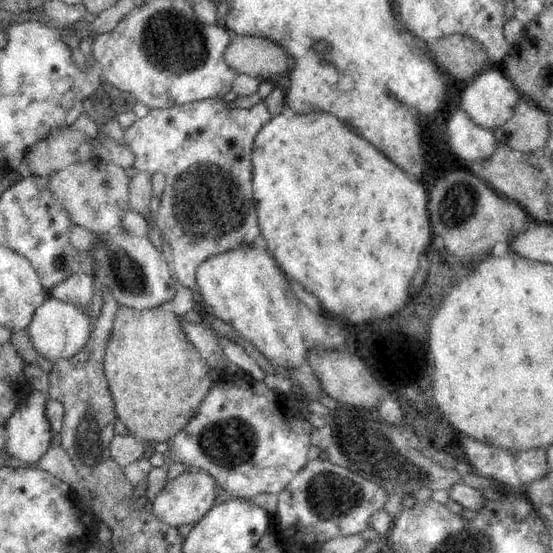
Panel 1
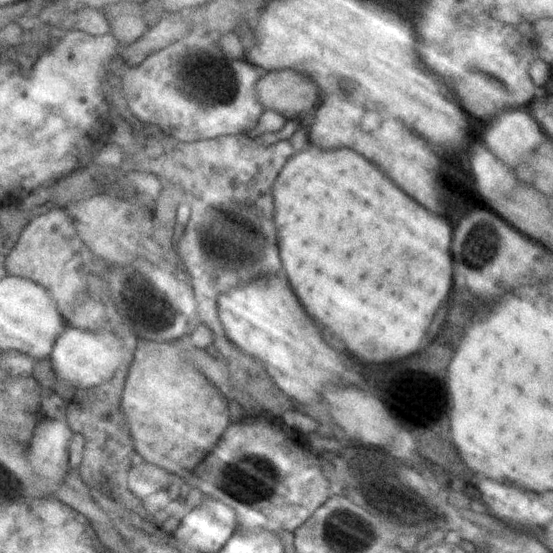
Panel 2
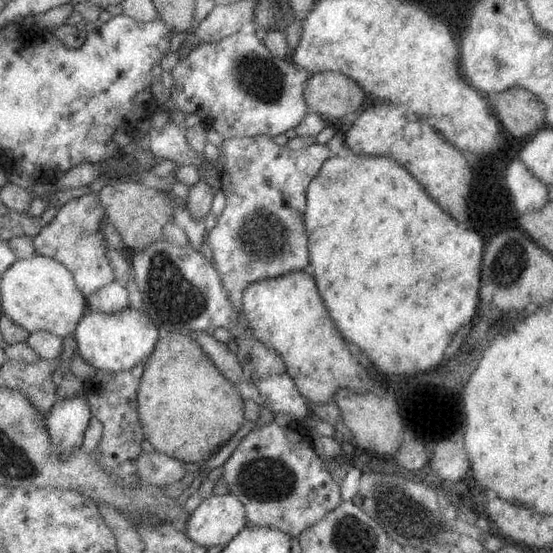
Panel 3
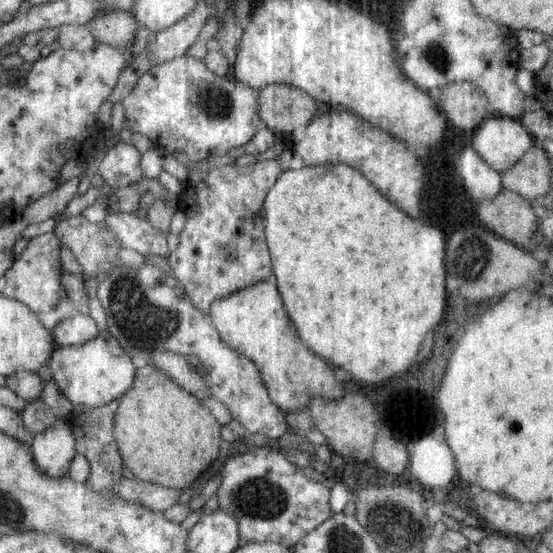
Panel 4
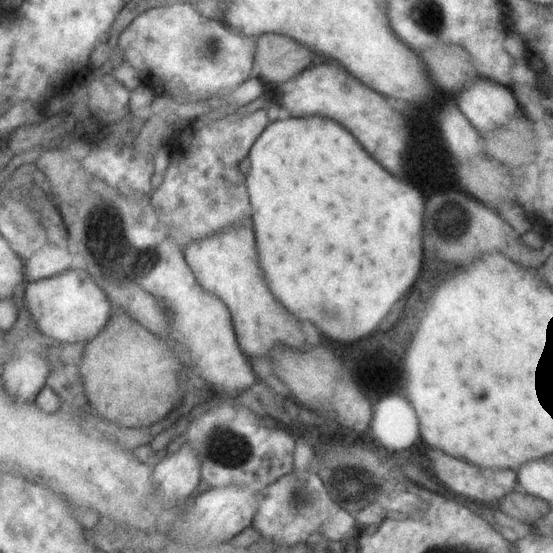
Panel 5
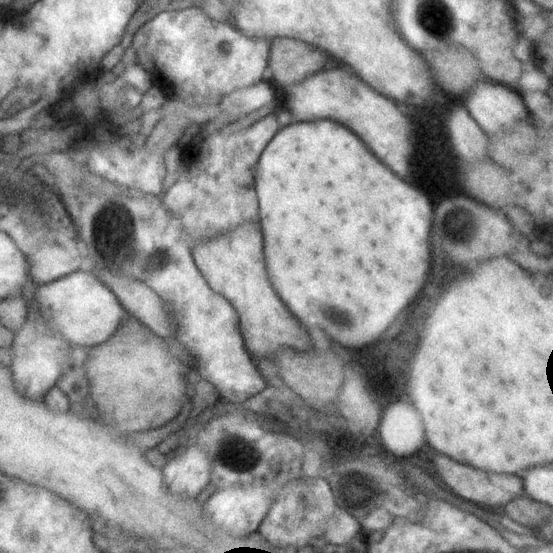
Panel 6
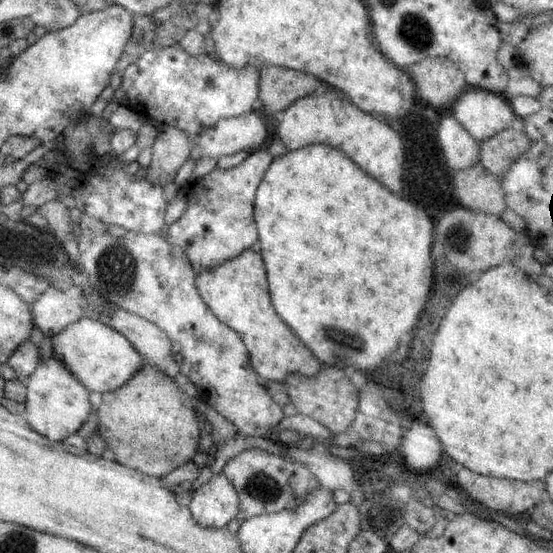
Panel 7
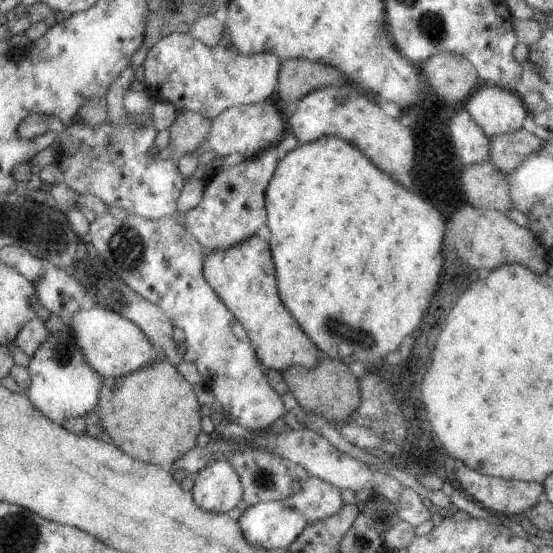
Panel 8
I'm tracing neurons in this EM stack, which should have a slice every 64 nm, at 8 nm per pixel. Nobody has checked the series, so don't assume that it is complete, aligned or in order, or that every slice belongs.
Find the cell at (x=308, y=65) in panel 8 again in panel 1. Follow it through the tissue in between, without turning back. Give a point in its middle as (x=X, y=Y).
(x=246, y=55)

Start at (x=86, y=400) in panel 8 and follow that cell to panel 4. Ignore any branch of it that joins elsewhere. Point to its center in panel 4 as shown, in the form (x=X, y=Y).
(x=53, y=450)

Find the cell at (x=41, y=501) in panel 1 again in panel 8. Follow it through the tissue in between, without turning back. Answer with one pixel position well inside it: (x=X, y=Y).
(x=10, y=539)

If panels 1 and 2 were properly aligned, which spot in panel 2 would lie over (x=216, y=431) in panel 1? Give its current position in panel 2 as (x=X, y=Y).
(x=234, y=466)

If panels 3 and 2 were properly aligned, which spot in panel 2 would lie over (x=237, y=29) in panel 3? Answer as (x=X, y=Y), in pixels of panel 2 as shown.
(x=188, y=33)

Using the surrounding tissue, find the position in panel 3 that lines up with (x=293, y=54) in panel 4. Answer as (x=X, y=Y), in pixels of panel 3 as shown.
(x=349, y=42)

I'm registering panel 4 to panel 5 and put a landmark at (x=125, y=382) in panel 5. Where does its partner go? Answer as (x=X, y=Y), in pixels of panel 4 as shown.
(x=157, y=442)

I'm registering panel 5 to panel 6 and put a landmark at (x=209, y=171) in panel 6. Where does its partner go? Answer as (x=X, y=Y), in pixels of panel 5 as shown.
(x=198, y=167)

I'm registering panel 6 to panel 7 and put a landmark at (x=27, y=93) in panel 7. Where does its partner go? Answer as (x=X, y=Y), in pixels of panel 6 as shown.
(x=39, y=42)

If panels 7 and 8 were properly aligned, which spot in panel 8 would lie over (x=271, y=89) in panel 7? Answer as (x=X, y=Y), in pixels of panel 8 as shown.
(x=289, y=81)

